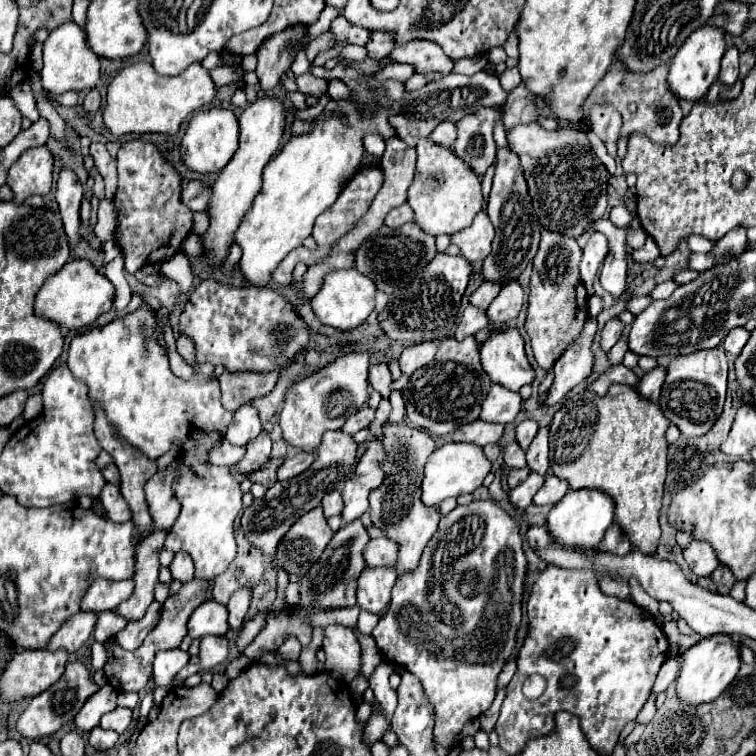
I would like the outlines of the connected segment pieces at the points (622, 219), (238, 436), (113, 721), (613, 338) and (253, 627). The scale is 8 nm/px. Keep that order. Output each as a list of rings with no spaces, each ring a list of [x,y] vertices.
[[[621,203],[621,205],[617,205],[617,207],[613,207],[613,209],[611,209],[609,219],[611,219],[611,223],[613,223],[615,227],[623,229],[623,227],[627,227],[627,225],[635,219],[635,213],[631,213],[631,211]]]
[[[247,403],[247,405],[241,405],[239,411],[235,411],[233,421],[231,421],[231,425],[227,427],[225,439],[231,441],[233,445],[245,447],[245,445],[247,445],[251,439],[255,439],[259,433],[261,433],[261,421],[259,421],[257,409],[255,409],[251,403]]]
[[[115,707],[111,713],[101,717],[101,727],[113,729],[117,733],[123,733],[129,725],[131,725],[131,709],[125,707]]]
[[[611,319],[605,323],[605,327],[601,329],[601,349],[607,353],[619,339],[623,333],[623,323],[619,319]]]
[[[259,613],[259,615],[257,615],[257,617],[253,617],[251,621],[245,621],[245,625],[243,625],[243,629],[241,629],[239,637],[235,639],[235,645],[237,645],[239,653],[243,653],[243,649],[245,649],[245,647],[253,641],[253,637],[263,629],[265,617],[267,617],[267,613]]]

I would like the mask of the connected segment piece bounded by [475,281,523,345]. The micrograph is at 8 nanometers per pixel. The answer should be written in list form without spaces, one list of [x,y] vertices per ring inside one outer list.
[[[511,281],[509,285],[503,285],[501,293],[493,299],[493,303],[487,309],[489,323],[475,333],[475,341],[481,345],[481,341],[487,341],[489,335],[499,331],[507,321],[515,319],[523,307],[523,287],[519,281]]]

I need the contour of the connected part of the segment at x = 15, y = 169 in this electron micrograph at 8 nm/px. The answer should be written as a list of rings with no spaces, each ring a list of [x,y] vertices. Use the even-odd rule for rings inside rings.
[[[35,147],[23,153],[7,175],[13,201],[19,205],[31,195],[45,195],[53,185],[53,155],[47,147]]]

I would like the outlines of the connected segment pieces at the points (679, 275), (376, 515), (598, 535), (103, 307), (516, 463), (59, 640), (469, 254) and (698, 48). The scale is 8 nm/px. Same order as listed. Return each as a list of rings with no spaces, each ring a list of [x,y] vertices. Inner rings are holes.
[[[677,269],[675,271],[675,275],[671,277],[671,281],[675,281],[675,283],[679,283],[679,285],[683,285],[683,283],[689,283],[689,281],[693,281],[695,277],[699,275],[699,271],[693,271],[693,269]]]
[[[395,423],[395,425],[385,425],[385,437],[383,445],[387,455],[391,457],[385,469],[385,479],[379,489],[375,489],[369,497],[371,503],[371,521],[373,527],[385,531],[385,535],[399,545],[399,555],[395,563],[395,571],[399,575],[411,573],[419,565],[419,557],[437,531],[439,525],[439,509],[437,507],[427,507],[421,503],[421,493],[419,493],[419,483],[423,479],[423,467],[429,455],[435,451],[435,443],[431,435],[427,435],[421,429],[413,429],[405,423]]]
[[[597,489],[567,491],[567,495],[547,515],[549,537],[553,537],[551,539],[553,543],[567,547],[567,549],[571,547],[575,551],[577,549],[593,551],[601,543],[605,531],[611,527],[613,511],[615,511],[615,505],[611,503],[611,499],[607,499],[603,491],[597,491]]]
[[[69,259],[59,273],[51,275],[35,297],[35,315],[49,319],[65,329],[81,329],[93,325],[99,315],[107,313],[113,307],[115,289],[111,281],[99,273],[87,259]]]
[[[511,441],[511,443],[503,449],[503,459],[505,459],[507,467],[515,467],[515,469],[525,467],[525,451],[523,451],[515,441]]]
[[[79,611],[73,617],[69,617],[61,629],[51,637],[47,649],[49,651],[57,651],[57,649],[65,649],[67,653],[77,651],[93,633],[97,615],[95,613],[85,613]]]
[[[479,211],[473,225],[451,235],[451,243],[459,247],[461,255],[473,263],[473,261],[483,261],[491,253],[491,243],[493,243],[493,225],[487,217],[485,211]]]
[[[705,25],[703,29],[691,33],[691,37],[685,41],[685,45],[669,63],[667,83],[671,93],[675,93],[675,97],[685,101],[699,101],[701,97],[705,97],[705,93],[719,75],[719,63],[723,53],[725,53],[725,33],[721,29]]]

